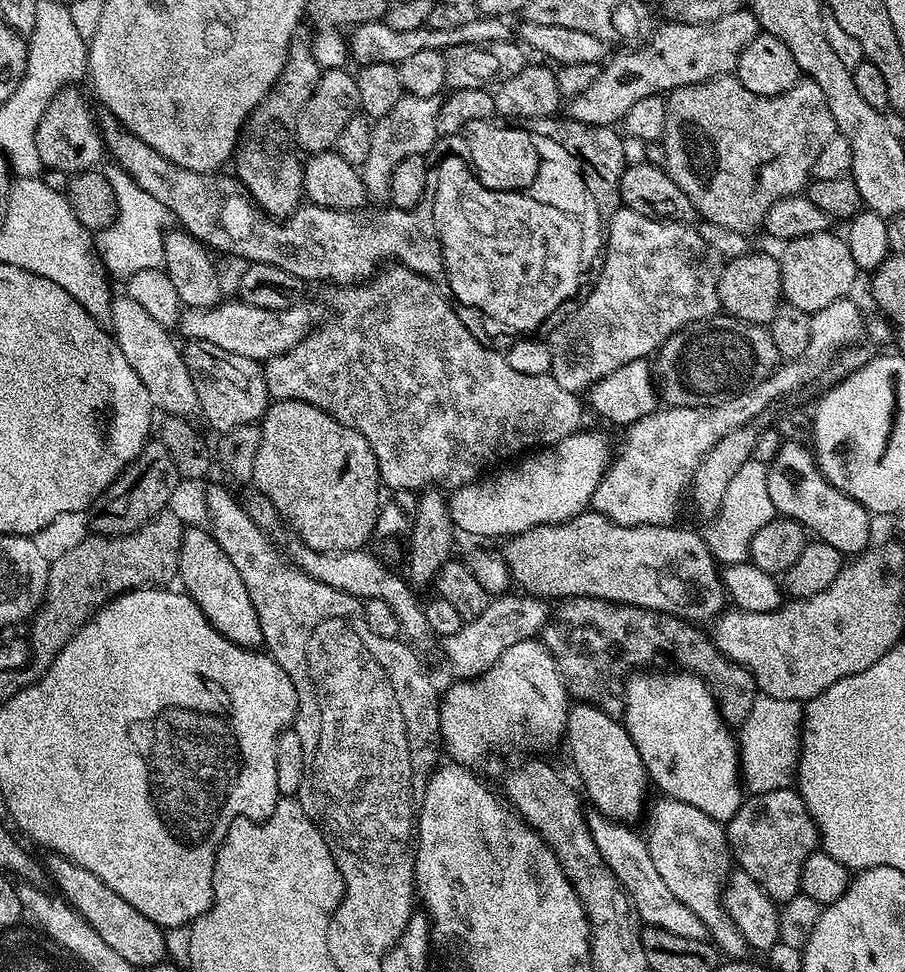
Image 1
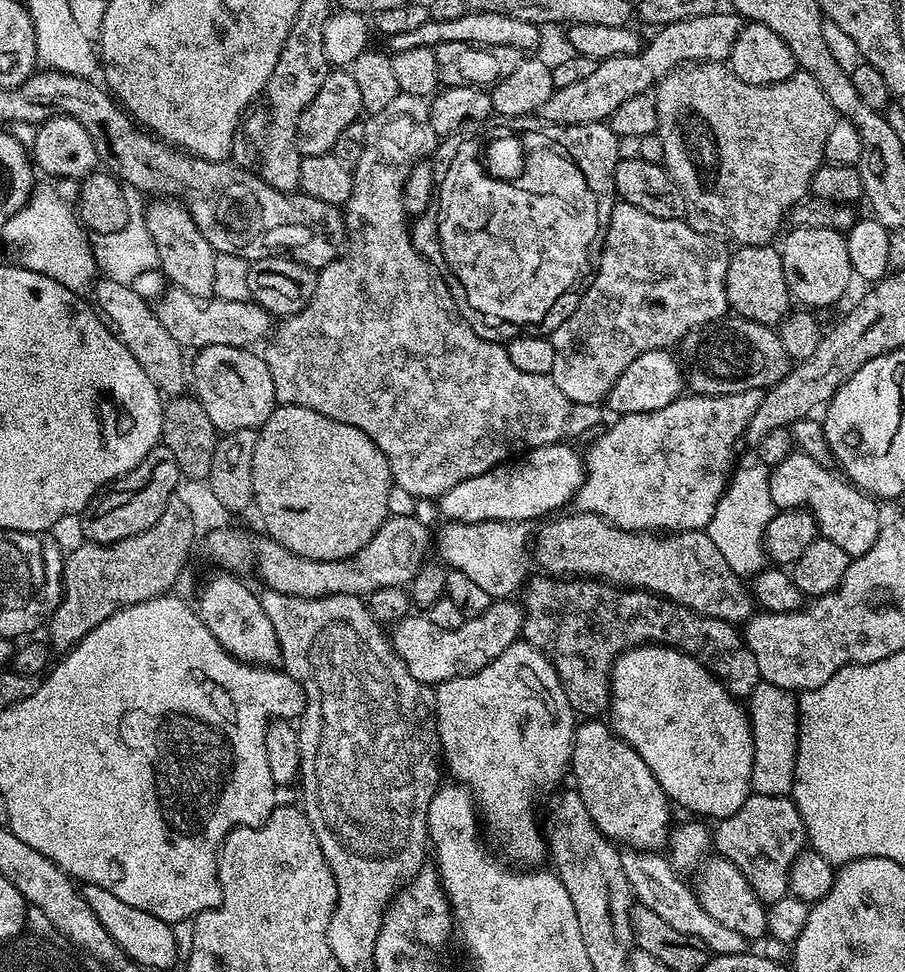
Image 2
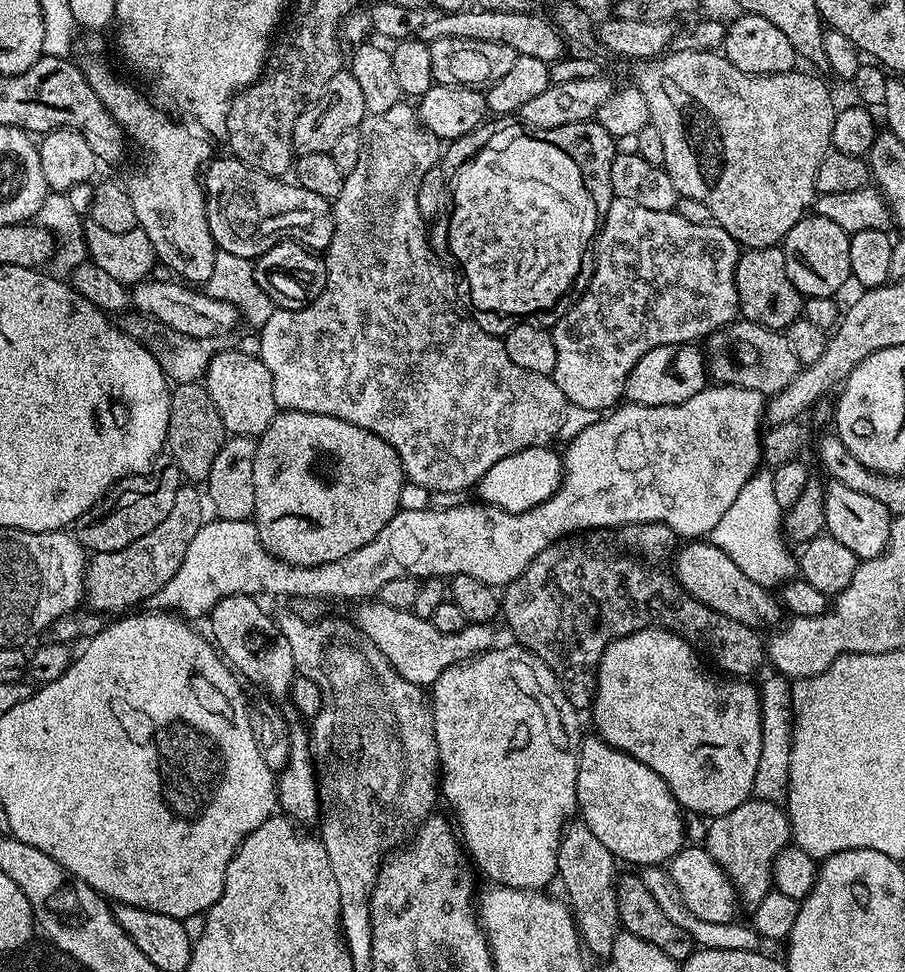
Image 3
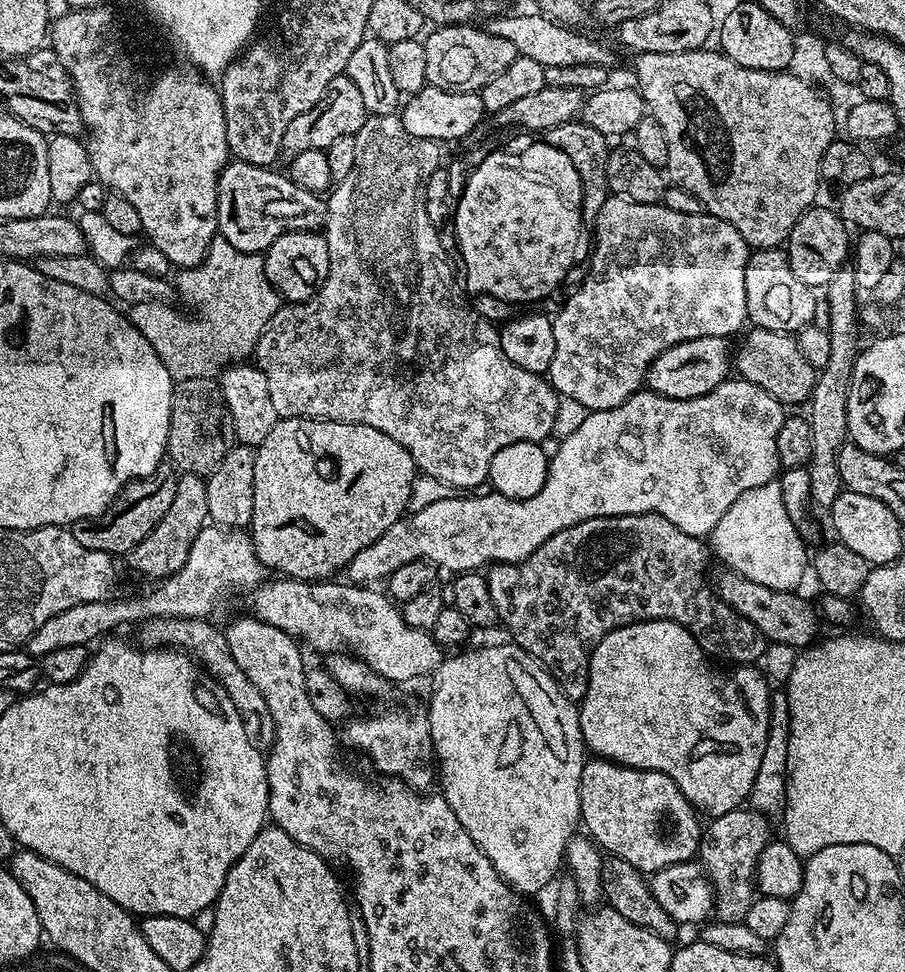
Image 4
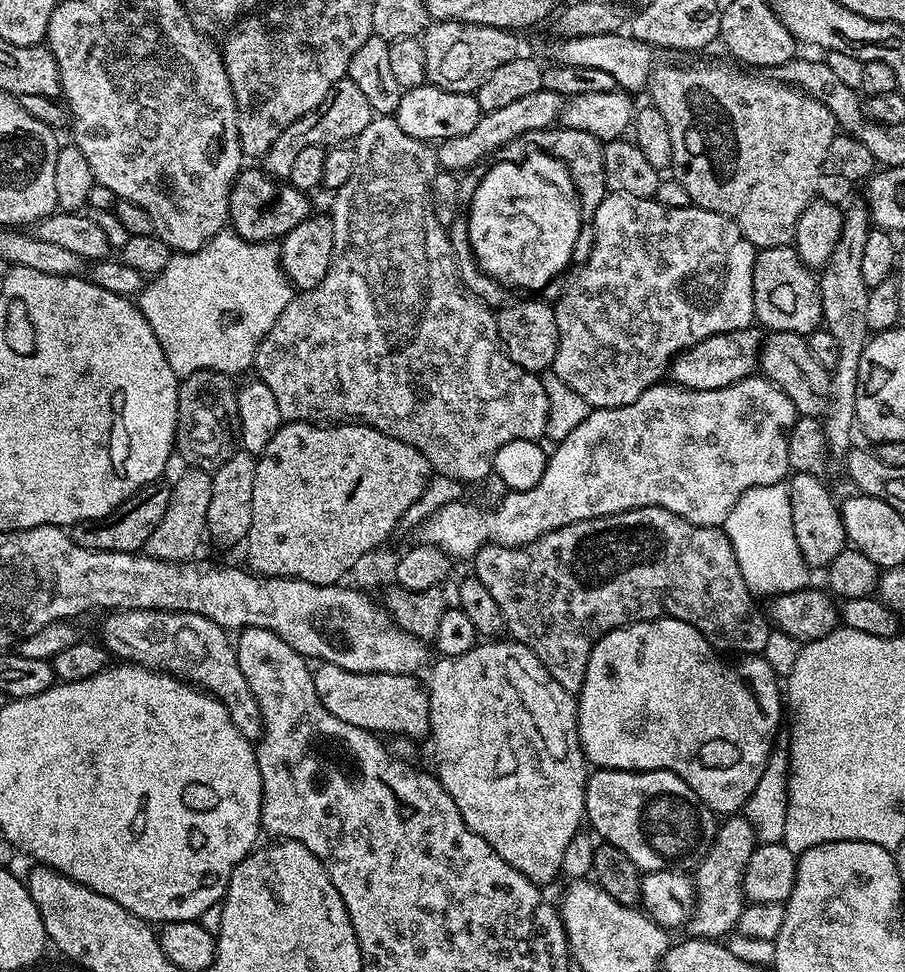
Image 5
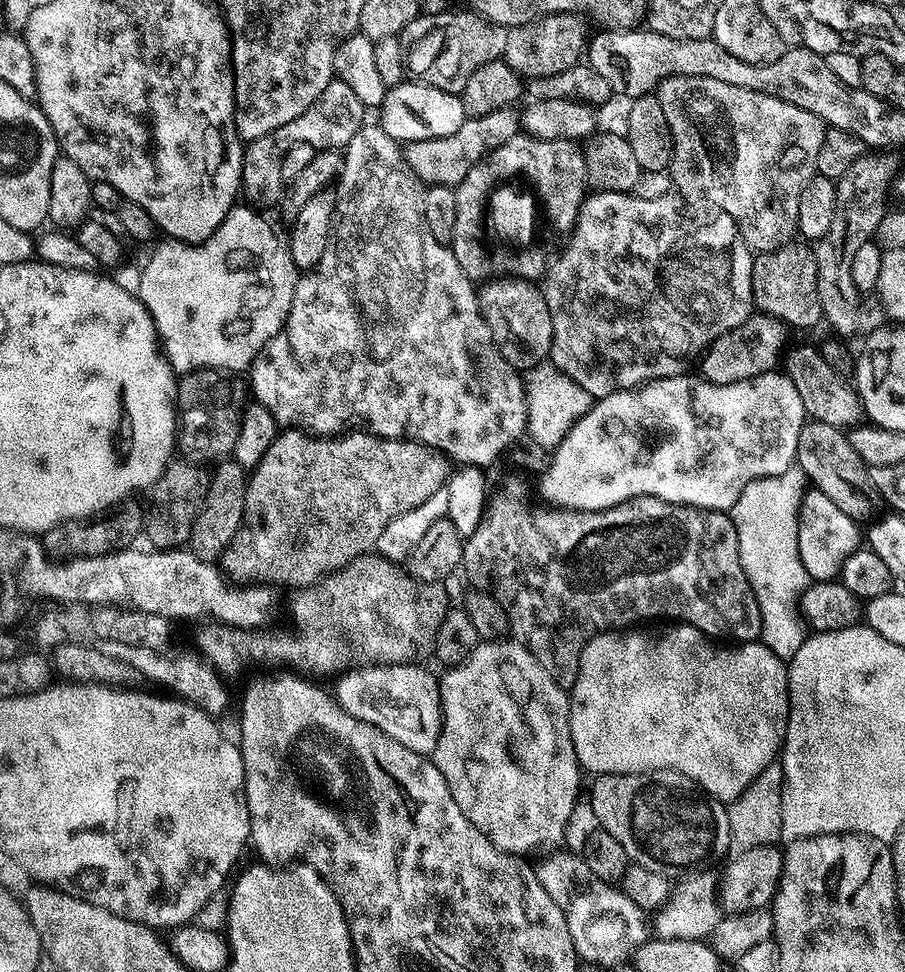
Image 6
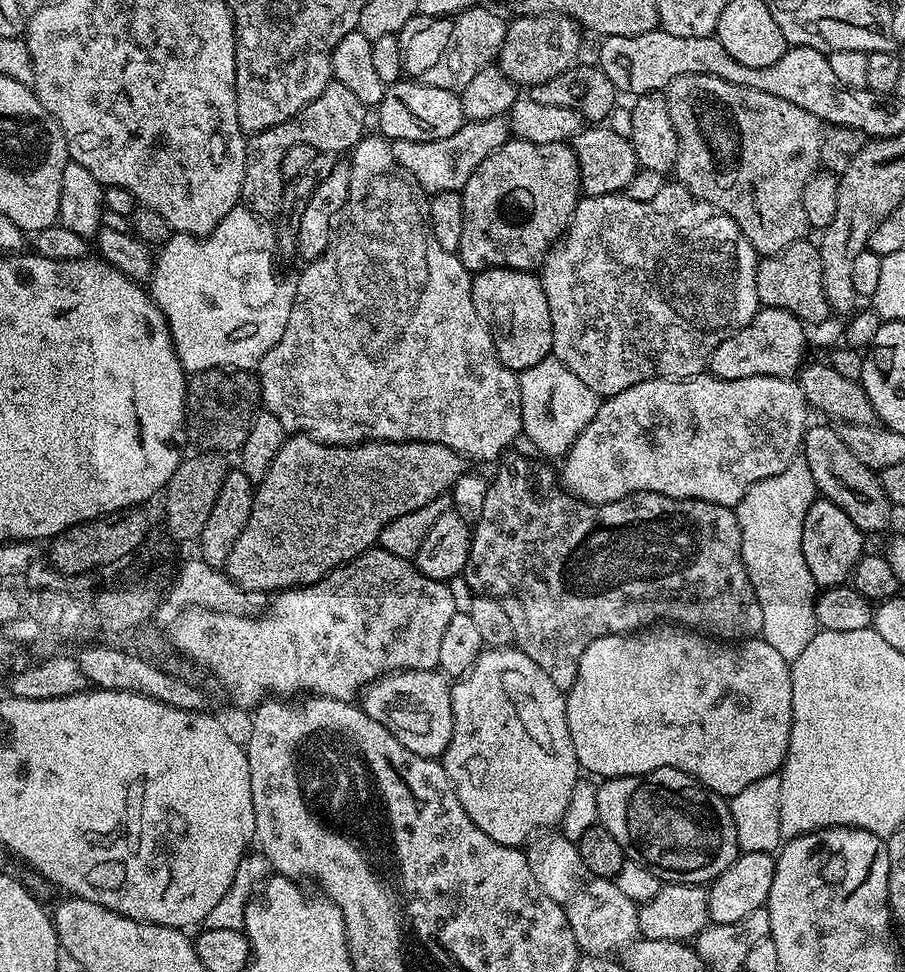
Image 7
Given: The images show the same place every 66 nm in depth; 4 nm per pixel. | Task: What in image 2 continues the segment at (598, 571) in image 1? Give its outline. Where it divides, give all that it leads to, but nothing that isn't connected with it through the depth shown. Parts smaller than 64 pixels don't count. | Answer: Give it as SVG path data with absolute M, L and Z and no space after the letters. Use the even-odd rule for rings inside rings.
M573 511L572 516L557 515L539 525L540 533L534 536L534 556L541 573L557 578L587 578L598 580L613 588L643 590L673 600L675 604L686 606L700 616L725 620L728 624L743 625L754 615L754 599L749 585L741 576L730 570L730 562L722 558L718 546L710 542L707 531L674 532L653 534L650 532L627 532L609 524L600 516L589 512Z

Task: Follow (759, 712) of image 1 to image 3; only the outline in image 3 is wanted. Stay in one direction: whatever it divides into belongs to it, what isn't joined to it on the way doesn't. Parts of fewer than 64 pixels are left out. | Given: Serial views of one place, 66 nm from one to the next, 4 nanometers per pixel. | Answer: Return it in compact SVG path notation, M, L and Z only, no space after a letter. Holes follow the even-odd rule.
M771 674L759 681L760 713L762 714L762 758L754 774L752 796L757 800L783 805L790 786L790 750L792 749L792 686L793 681L779 674Z

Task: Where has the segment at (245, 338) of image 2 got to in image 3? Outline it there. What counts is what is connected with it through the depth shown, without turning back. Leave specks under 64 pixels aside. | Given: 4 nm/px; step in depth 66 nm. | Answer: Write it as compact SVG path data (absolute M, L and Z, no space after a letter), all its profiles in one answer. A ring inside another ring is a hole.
M145 278L133 284L129 291L131 307L155 316L171 331L188 337L214 338L228 333L236 324L239 325L240 315L232 303L214 299L213 296L178 280L172 282L152 279Z

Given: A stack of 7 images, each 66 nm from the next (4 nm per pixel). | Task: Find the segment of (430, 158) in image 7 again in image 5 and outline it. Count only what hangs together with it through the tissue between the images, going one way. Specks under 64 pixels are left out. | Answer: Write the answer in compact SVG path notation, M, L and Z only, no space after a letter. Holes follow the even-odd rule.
M539 88L536 93L523 95L507 106L493 112L481 115L478 126L470 130L470 134L458 134L458 138L439 141L435 145L436 156L440 159L439 167L453 174L460 174L463 168L472 168L483 156L491 157L512 140L516 140L530 131L551 129L560 117L560 107L566 103L565 97L554 94L545 88Z

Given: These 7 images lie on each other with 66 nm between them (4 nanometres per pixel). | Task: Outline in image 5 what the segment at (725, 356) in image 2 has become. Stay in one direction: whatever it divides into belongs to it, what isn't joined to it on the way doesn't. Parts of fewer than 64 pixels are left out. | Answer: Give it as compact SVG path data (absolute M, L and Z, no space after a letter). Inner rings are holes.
M768 332L760 346L759 371L765 380L769 380L790 402L794 402L800 416L819 417L828 404L829 369L818 364L808 349L807 339L793 332Z

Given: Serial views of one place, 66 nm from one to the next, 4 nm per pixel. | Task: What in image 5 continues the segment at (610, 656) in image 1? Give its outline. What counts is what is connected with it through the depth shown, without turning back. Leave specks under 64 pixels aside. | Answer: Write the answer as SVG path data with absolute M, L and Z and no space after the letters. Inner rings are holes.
M631 508L618 514L579 520L553 532L548 532L545 536L539 536L534 542L524 544L520 548L504 548L501 544L487 544L476 551L475 556L471 557L470 564L472 564L471 571L482 582L482 586L486 586L486 590L490 590L490 595L498 602L498 607L502 609L504 622L511 639L515 643L525 644L540 659L542 666L554 678L554 682L558 682L558 686L562 686L573 694L579 694L582 690L582 682L586 678L586 666L590 662L590 654L596 643L608 632L613 632L615 628L621 628L639 620L657 620L660 616L678 618L682 622L694 626L694 630L698 630L702 634L702 638L706 638L706 642L710 642L713 648L724 654L729 654L728 652L760 654L763 653L768 641L769 621L766 619L765 613L763 616L756 609L755 602L757 603L757 601L754 599L754 593L742 578L742 570L738 570L738 562L734 558L730 538L725 534L723 527L711 528L710 526L691 524L686 522L686 518L665 508Z

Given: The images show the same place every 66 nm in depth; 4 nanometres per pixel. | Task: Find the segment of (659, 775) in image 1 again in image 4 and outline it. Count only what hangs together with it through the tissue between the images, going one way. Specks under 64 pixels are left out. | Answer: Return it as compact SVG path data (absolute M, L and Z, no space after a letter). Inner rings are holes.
M640 620L637 624L627 624L602 638L598 646L594 646L590 658L590 674L584 699L579 701L580 729L584 739L584 747L593 757L613 760L626 768L640 768L644 772L661 772L670 777L682 790L682 794L691 802L697 813L711 818L721 816L730 810L741 807L747 801L750 790L754 786L754 777L758 775L758 765L762 763L762 750L766 750L766 738L770 726L770 710L772 709L772 692L770 681L763 671L756 666L736 666L733 672L724 673L710 659L708 653L698 646L694 634L673 620Z

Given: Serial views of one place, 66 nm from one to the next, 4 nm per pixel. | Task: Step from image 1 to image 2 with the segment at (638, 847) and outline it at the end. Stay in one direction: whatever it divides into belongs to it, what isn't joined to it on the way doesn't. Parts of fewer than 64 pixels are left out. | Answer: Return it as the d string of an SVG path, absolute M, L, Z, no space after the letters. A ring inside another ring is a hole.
M624 850L620 853L622 870L626 870L626 878L632 887L632 895L641 904L645 904L658 918L666 921L666 926L674 926L674 930L682 930L682 934L690 934L698 938L708 947L709 953L717 956L726 954L742 954L749 951L750 942L742 934L722 926L715 918L710 918L706 910L698 902L695 891L683 884L681 877L663 855L655 852L638 852Z

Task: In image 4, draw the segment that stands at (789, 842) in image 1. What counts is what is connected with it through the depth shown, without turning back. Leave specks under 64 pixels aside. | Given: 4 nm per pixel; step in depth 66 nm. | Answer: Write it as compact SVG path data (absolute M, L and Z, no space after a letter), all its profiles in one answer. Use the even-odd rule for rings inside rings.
M751 806L735 808L721 816L711 817L707 821L706 828L707 831L708 828L712 831L712 836L705 835L701 839L698 860L704 869L704 873L712 881L714 916L716 920L738 922L739 924L744 922L754 899L754 877L758 866L758 858L774 836L772 828L768 824L771 824L769 817L763 816L761 812L755 812Z

